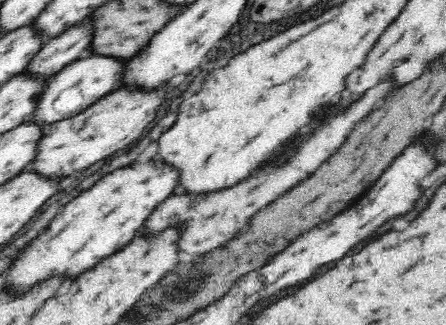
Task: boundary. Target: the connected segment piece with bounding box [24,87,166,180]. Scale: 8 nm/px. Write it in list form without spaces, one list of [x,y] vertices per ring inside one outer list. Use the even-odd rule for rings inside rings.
[[[162,87],[157,91],[148,91],[147,93],[138,91],[138,89],[118,88],[86,107],[80,114],[49,124],[45,128],[46,134],[36,146],[36,156],[24,171],[32,171],[32,173],[40,175],[40,177],[46,177],[46,179],[62,180],[63,178],[74,176],[77,172],[86,170],[86,168],[96,164],[99,160],[105,160],[106,156],[126,148],[128,144],[138,140],[142,136],[142,132],[152,126],[151,122],[161,115],[165,107],[164,96],[166,96],[166,87]]]

